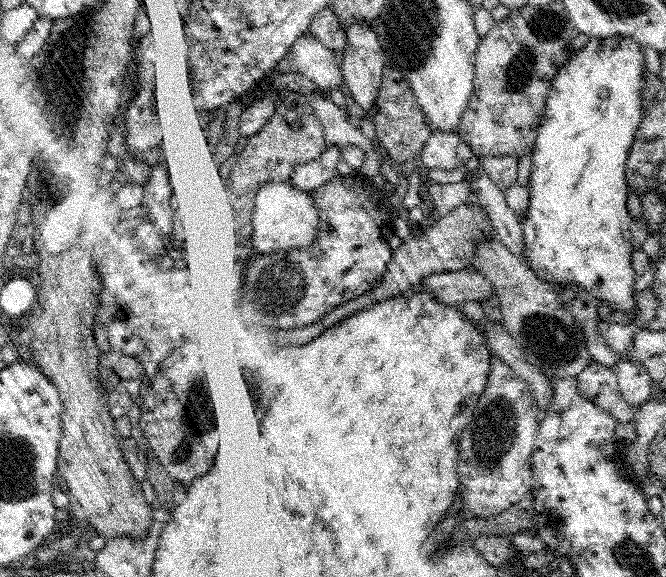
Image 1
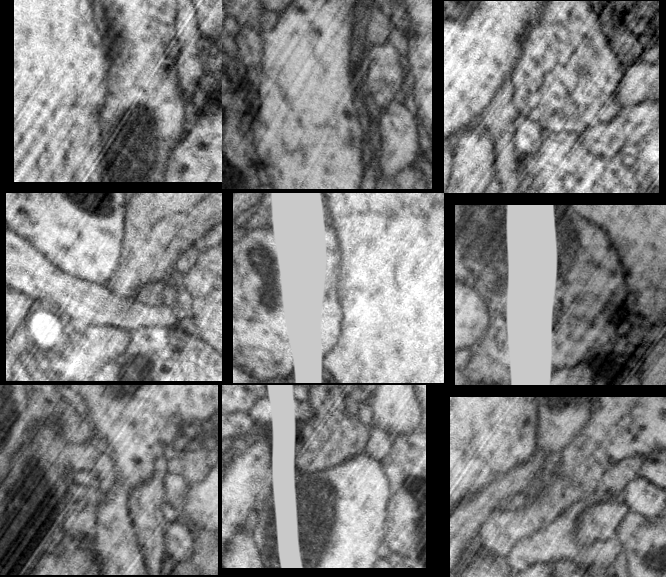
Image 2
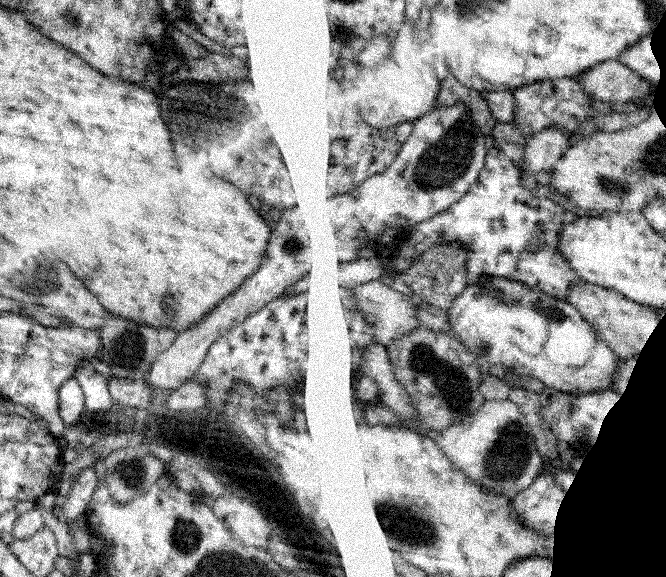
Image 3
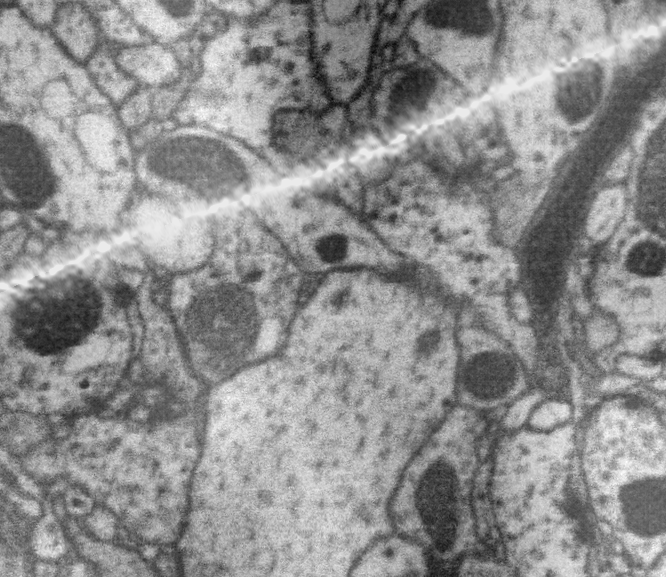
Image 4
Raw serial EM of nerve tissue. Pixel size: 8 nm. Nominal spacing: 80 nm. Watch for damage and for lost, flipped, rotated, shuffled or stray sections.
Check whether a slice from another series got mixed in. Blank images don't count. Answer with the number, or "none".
none

